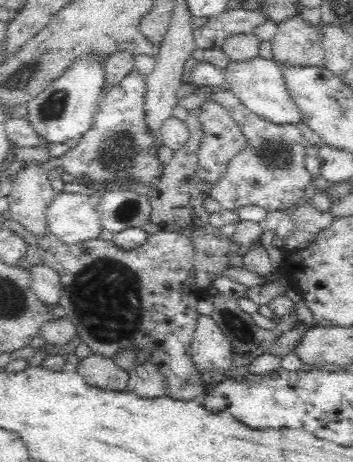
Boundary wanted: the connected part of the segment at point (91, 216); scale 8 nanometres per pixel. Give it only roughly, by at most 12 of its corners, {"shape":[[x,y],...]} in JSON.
{"shape":[[61,191],[46,230],[65,245],[98,237],[95,198]]}

